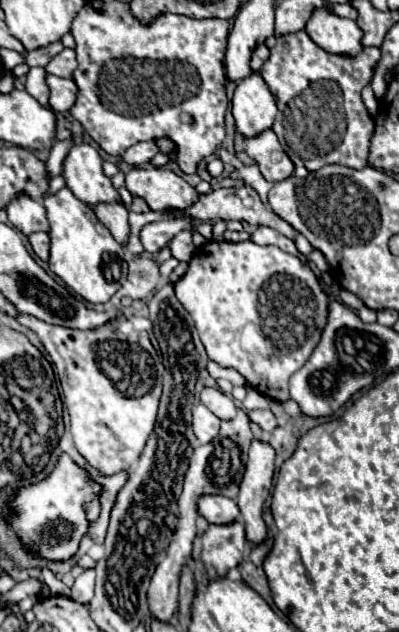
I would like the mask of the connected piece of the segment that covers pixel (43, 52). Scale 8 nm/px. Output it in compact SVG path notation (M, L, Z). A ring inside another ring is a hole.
M59 41L47 45L47 47L39 47L39 49L33 49L33 51L27 51L25 53L25 63L29 67L35 67L35 65L41 65L45 67L49 63L51 57L55 57L59 51L63 51L63 45Z

